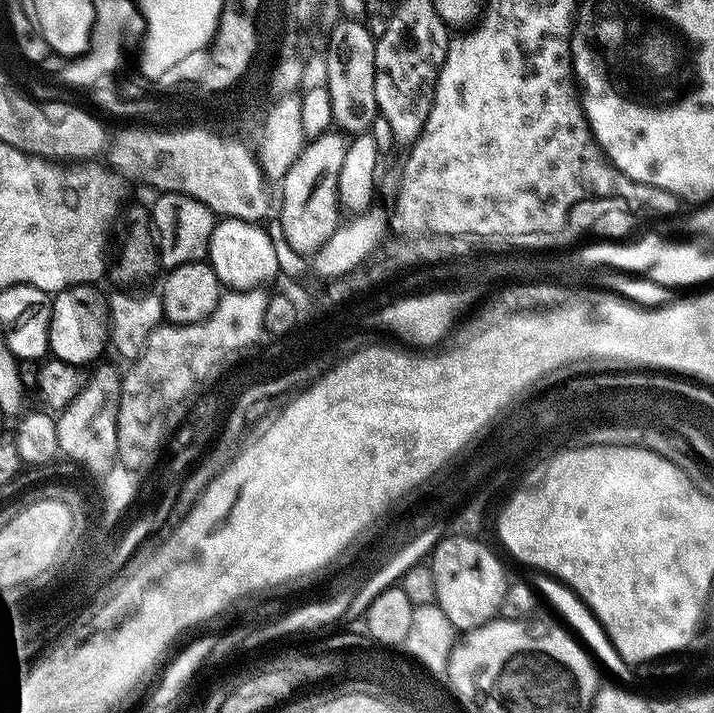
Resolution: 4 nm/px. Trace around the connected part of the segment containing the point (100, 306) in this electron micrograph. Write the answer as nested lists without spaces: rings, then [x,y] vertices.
[[[91,284],[70,286],[66,290],[52,296],[52,313],[50,314],[50,334],[48,335],[48,350],[55,359],[81,366],[95,365],[100,355],[110,344],[110,321],[108,318],[108,301],[105,293],[99,292],[99,287]]]

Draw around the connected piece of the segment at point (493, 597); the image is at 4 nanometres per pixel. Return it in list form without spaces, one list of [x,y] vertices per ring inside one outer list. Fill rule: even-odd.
[[[448,534],[430,553],[436,603],[440,605],[442,614],[446,614],[446,618],[450,618],[461,633],[497,619],[503,596],[510,585],[503,562],[482,541],[480,538]]]

